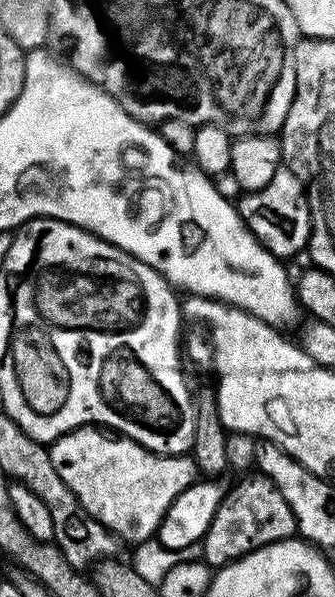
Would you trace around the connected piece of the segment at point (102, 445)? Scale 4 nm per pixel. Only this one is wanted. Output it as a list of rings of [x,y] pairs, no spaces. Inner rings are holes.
[[[98,428],[72,430],[69,434],[54,439],[49,443],[48,449],[52,468],[56,468],[60,480],[64,480],[64,484],[68,484],[70,491],[77,496],[78,505],[123,543],[139,544],[151,541],[157,535],[158,525],[162,523],[162,518],[176,500],[176,496],[193,486],[200,474],[193,457],[153,454],[131,438],[111,436]]]

